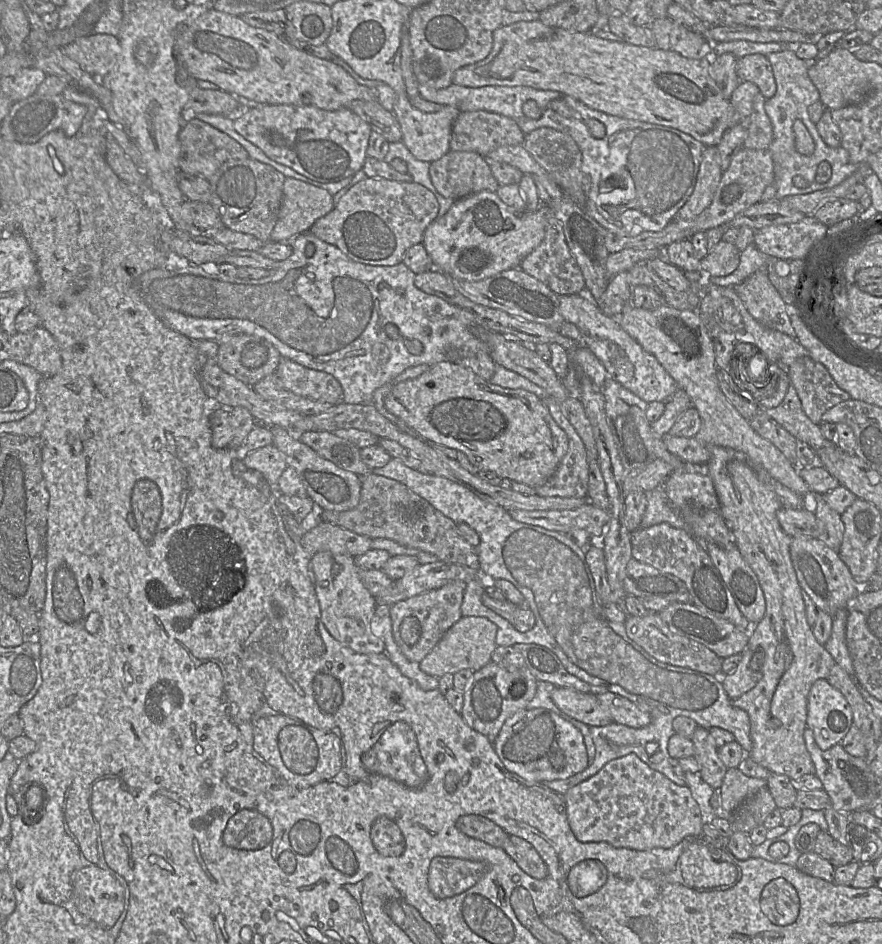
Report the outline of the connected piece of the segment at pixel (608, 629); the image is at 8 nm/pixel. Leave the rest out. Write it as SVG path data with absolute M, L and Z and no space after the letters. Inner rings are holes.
M398 458L383 467L372 469L372 473L394 479L406 485L414 493L429 502L435 509L456 524L466 523L480 537L477 553L480 563L480 575L467 582L461 604L462 616L484 617L497 626L497 646L514 646L514 644L537 644L551 650L572 675L594 685L607 688L610 692L623 696L639 708L649 713L651 722L642 728L632 728L615 722L606 726L590 727L591 738L595 744L595 758L582 772L572 776L573 781L586 780L596 774L605 764L628 754L637 755L652 769L665 775L678 786L687 786L685 781L676 776L670 765L668 743L675 733L673 720L678 716L689 717L698 726L709 730L719 727L731 732L746 753L752 749L750 719L747 712L733 706L719 677L695 671L689 668L663 663L649 655L642 647L632 641L626 634L625 623L608 621L604 615L603 605L596 594L594 580L585 559L585 549L566 534L514 520L508 510L478 497L466 486L442 476L422 473L406 466ZM485 579L494 581L504 579L512 583L523 595L525 606L535 617L535 625L527 632L519 632L509 621L487 608L482 602L485 593Z

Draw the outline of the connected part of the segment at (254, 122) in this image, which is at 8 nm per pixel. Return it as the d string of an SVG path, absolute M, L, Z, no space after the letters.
M289 104L250 105L231 116L234 129L273 161L324 183L342 181L362 169L370 126L348 108L334 111Z

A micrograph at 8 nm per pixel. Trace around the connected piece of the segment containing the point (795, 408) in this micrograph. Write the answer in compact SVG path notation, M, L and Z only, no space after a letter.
M792 379L783 402L776 408L768 408L761 401L754 398L751 392L741 390L741 395L755 403L761 413L766 413L789 431L798 441L807 443L814 450L825 446L835 445L827 440L821 431L820 425L813 423L805 414L800 398Z

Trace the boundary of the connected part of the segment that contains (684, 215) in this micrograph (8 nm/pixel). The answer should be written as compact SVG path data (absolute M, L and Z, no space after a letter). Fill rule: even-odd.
M717 146L706 147L702 154L693 192L672 221L694 219L708 208L712 203L722 174L721 158Z

